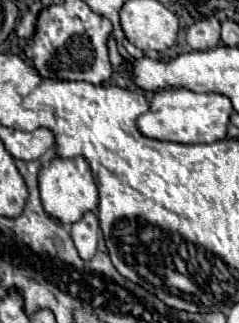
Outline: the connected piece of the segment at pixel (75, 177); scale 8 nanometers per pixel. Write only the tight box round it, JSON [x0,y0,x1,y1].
[38,156,98,224]

